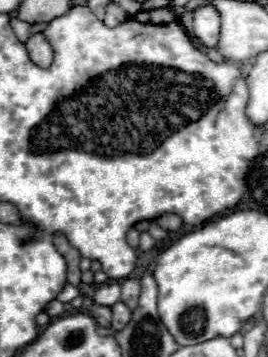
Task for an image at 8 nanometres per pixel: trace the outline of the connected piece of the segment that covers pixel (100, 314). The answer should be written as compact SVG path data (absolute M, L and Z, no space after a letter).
M86 298L86 300L84 300L84 308L88 310L88 314L90 314L100 326L108 326L108 324L110 324L112 310L110 310L108 306L100 306L100 304L96 304L92 298Z

